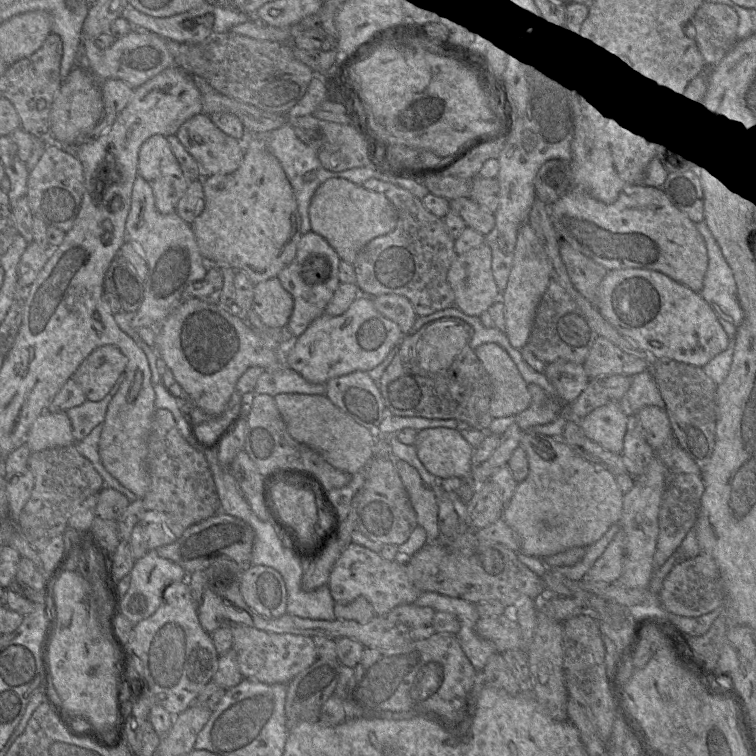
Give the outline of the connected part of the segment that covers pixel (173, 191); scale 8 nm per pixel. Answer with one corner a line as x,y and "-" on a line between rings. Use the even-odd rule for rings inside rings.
161,134
149,137
141,145
138,175
151,186
156,208
162,214
176,211
178,201
191,183
186,180
168,139

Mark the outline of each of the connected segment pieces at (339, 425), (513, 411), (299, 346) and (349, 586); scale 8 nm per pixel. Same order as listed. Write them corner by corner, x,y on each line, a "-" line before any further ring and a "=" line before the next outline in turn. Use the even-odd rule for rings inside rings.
282,393
274,396
274,400
293,439
318,452
336,469
351,475
366,470
374,456
374,436
338,409
326,395
=
490,342
478,346
475,354
491,380
491,416
515,416
526,410
531,402
527,383
506,350
=
360,294
348,310
339,316
323,313
296,339
293,348
284,357
284,364
298,372
305,380
326,384
330,379
356,371
367,372
378,366
403,337
400,327
384,317
374,306
372,297
=
350,543
336,560
327,583
331,596
336,603
347,604
359,596
363,596
373,605
376,615
385,616
392,609
404,605
413,604
423,593
409,579
406,572
405,561
389,561
380,553
376,553
362,545

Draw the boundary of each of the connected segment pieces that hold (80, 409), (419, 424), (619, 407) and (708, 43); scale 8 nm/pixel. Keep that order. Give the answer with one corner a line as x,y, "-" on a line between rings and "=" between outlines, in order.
126,370
118,378
110,392
99,402
86,400
82,405
66,411
72,425
72,433
75,442
80,442
99,424
103,424
108,405
116,395
126,378
=
388,409
384,410
383,419
378,428
381,434
397,434
404,428
412,428
416,431
420,431
426,428
439,427
458,430
473,428
466,422
457,421
454,419
430,419
423,417
396,416
=
620,402
602,405
579,421
584,434
604,449
622,454
628,413
=
704,1
697,9
686,34
697,42
706,69
717,65
738,40
738,15
731,7

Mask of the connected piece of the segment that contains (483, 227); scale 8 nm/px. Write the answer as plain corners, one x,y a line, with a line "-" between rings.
460,197
449,200
450,209
465,221
466,225
487,235
495,226
495,216
486,207
470,197

